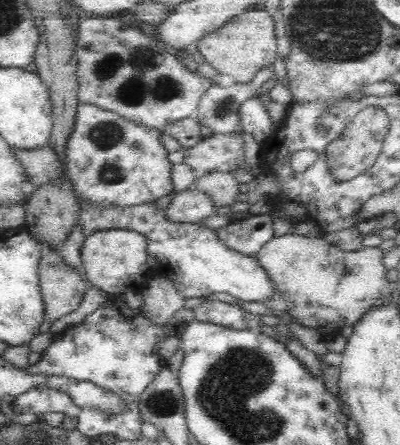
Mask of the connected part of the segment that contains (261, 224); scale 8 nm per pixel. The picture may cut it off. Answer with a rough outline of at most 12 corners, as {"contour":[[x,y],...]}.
{"contour":[[266,214],[216,229],[233,251],[253,257],[274,235]]}

